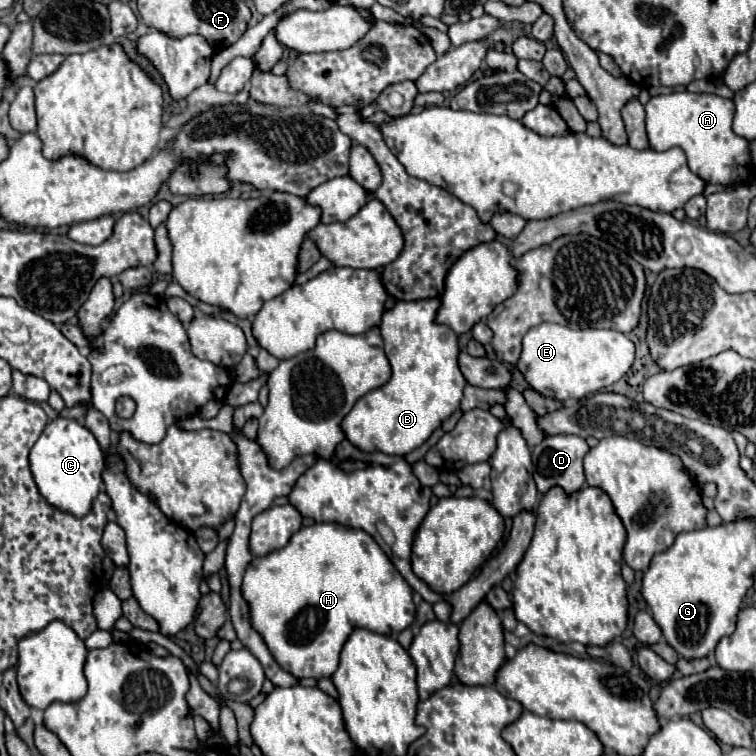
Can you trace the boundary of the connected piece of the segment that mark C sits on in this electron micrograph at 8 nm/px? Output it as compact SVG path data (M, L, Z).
M55 418L47 424L39 440L33 444L29 452L29 468L39 494L51 506L81 518L91 510L91 504L101 490L105 456L95 436L85 426L79 426L75 420Z

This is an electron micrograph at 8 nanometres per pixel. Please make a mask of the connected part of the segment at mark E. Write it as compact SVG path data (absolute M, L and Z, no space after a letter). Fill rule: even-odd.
M543 322L523 336L523 350L517 368L535 392L565 402L569 398L585 398L615 384L627 374L633 358L633 342L617 330L571 330L561 324Z

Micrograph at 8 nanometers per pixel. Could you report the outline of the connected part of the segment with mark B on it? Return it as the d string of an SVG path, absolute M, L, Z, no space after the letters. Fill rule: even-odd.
M427 298L427 300L397 300L393 308L389 308L383 314L381 322L381 336L385 342L385 354L389 358L389 364L393 368L393 374L389 382L377 390L367 392L361 396L351 412L343 418L341 430L345 432L345 438L363 452L385 452L385 454L397 454L405 456L417 446L421 446L433 430L437 430L457 408L463 396L465 378L461 376L459 364L457 364L457 334L449 326L435 324L435 312L439 308L439 298Z

